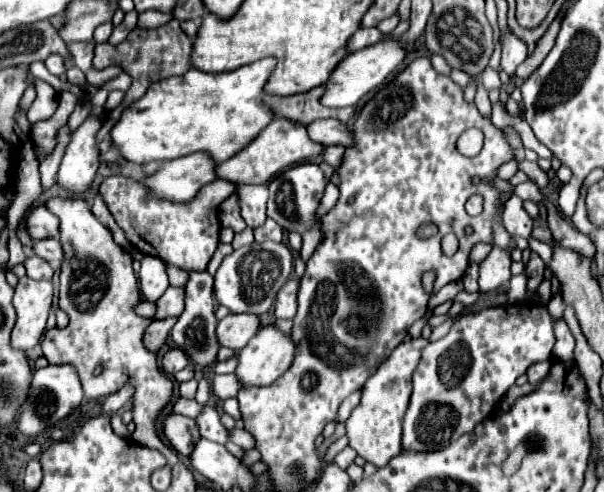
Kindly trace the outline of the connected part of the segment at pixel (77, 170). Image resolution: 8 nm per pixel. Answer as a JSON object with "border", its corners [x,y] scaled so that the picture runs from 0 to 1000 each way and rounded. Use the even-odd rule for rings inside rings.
{"border":[[[147,234],[118,274],[118,291],[111,295],[108,319],[101,327],[98,352],[94,352],[94,368],[114,384],[114,388],[127,388],[137,392],[154,360],[157,348],[164,339],[164,303],[161,295],[161,266],[167,262],[171,242],[164,242],[161,234]]]}

